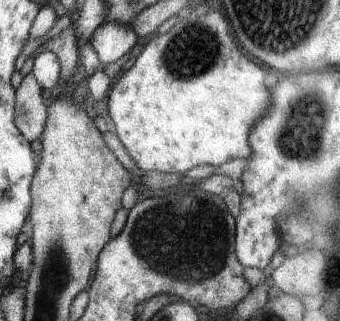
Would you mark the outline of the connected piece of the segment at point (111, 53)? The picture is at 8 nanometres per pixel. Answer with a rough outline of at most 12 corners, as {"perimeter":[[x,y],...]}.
{"perimeter":[[121,22],[101,24],[91,44],[104,65],[136,45],[138,35]]}

